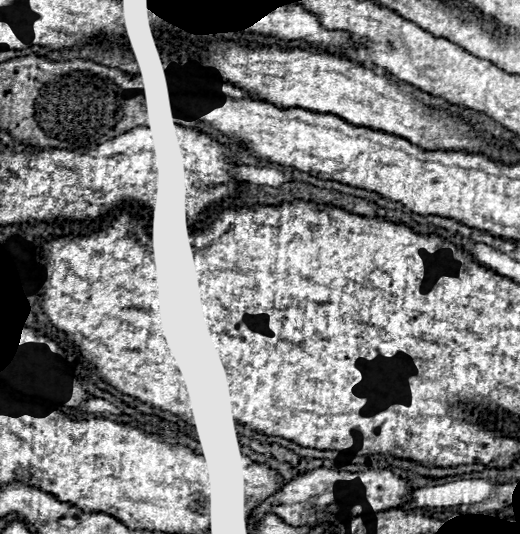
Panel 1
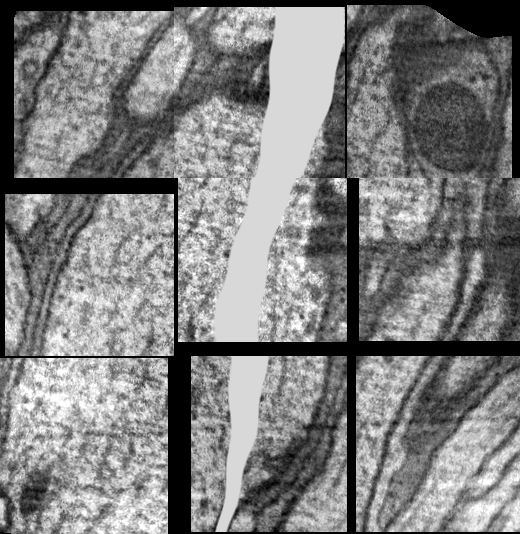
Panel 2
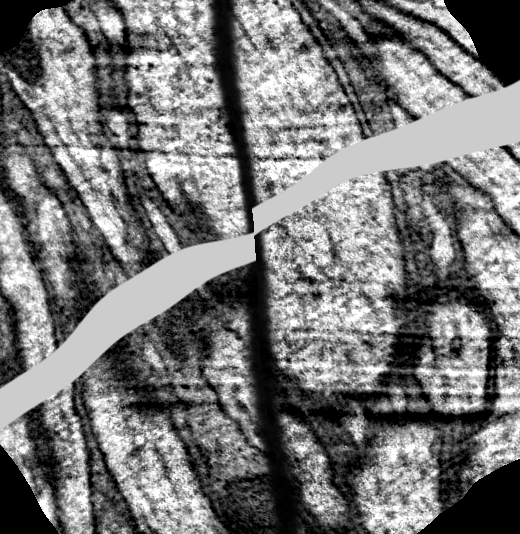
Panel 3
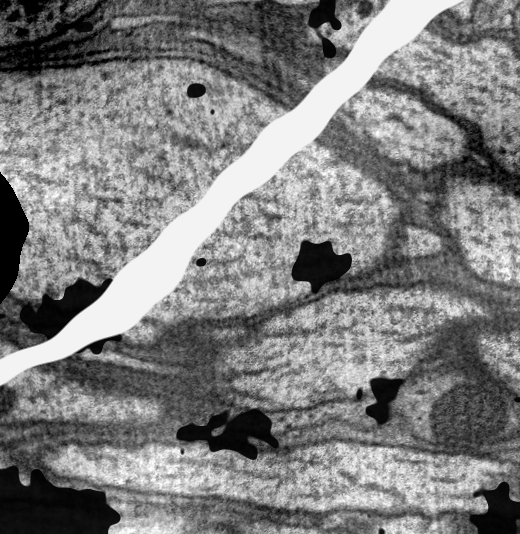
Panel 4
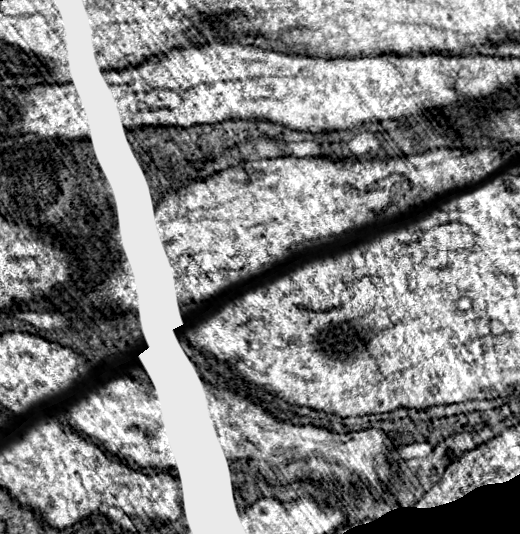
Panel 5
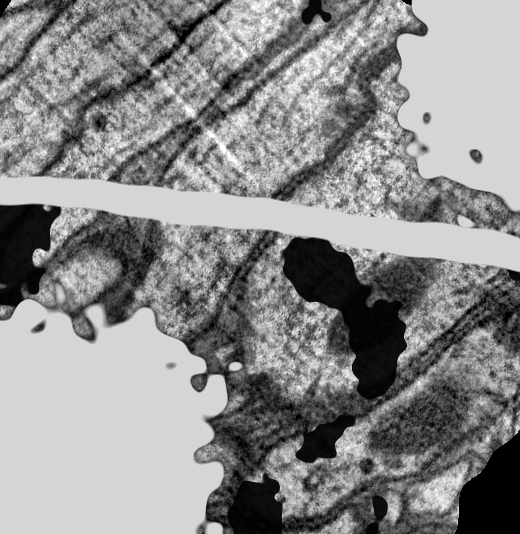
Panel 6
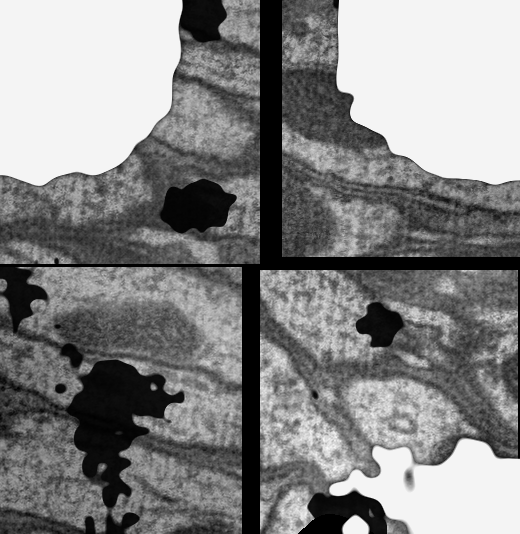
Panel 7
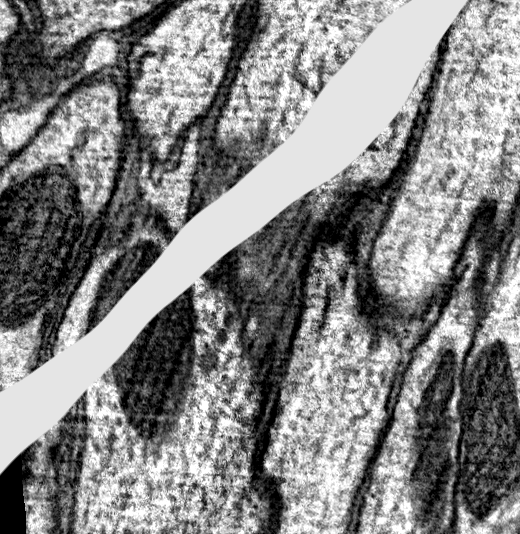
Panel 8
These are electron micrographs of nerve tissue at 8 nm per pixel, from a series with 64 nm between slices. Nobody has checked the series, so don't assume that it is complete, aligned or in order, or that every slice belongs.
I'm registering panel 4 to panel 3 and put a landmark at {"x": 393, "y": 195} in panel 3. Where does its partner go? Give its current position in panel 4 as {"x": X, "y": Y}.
{"x": 231, "y": 69}

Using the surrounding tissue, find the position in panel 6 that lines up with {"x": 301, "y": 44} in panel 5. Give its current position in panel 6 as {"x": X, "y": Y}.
{"x": 131, "y": 59}

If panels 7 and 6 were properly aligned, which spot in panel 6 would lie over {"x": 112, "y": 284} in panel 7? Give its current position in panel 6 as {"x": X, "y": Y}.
{"x": 123, "y": 4}

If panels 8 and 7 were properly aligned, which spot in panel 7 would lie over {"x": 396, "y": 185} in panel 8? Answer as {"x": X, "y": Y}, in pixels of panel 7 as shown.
{"x": 159, "y": 147}

